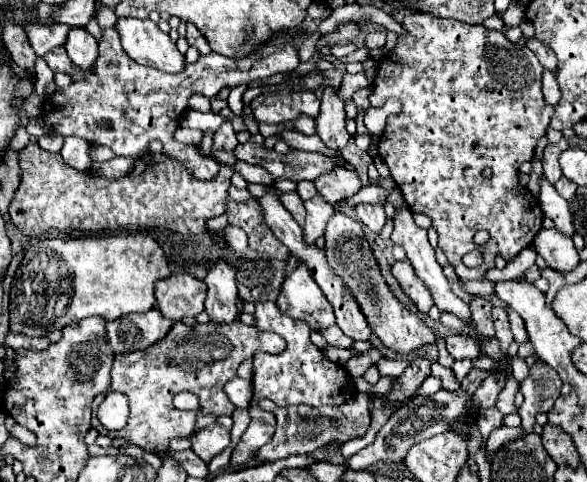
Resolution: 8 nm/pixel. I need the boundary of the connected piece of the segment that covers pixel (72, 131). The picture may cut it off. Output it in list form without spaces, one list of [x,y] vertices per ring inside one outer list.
[[[114,27],[104,29],[98,41],[98,59],[90,71],[82,71],[72,65],[64,47],[46,53],[44,61],[50,69],[62,71],[72,77],[72,85],[56,89],[42,103],[42,119],[50,121],[46,135],[50,137],[80,137],[90,147],[110,147],[116,156],[132,157],[134,160],[148,151],[150,141],[158,139],[164,145],[164,153],[176,161],[186,163],[196,177],[210,181],[218,171],[218,163],[210,157],[200,157],[194,145],[182,145],[174,139],[180,115],[188,107],[188,99],[194,93],[214,97],[224,85],[236,87],[240,83],[250,83],[256,79],[266,79],[278,73],[286,73],[298,67],[298,49],[294,45],[264,47],[264,51],[246,55],[242,59],[224,57],[218,53],[202,55],[196,63],[188,63],[182,73],[170,75],[152,67],[142,67],[132,61],[120,45],[118,31]]]

